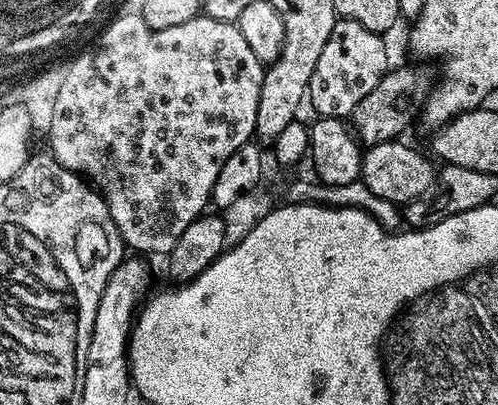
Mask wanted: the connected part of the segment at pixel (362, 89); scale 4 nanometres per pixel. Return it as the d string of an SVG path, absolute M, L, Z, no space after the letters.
M339 18L335 22L328 42L316 61L316 73L312 73L308 103L314 106L314 115L324 119L345 120L360 105L367 93L386 76L386 43L379 32L364 29L360 21Z

